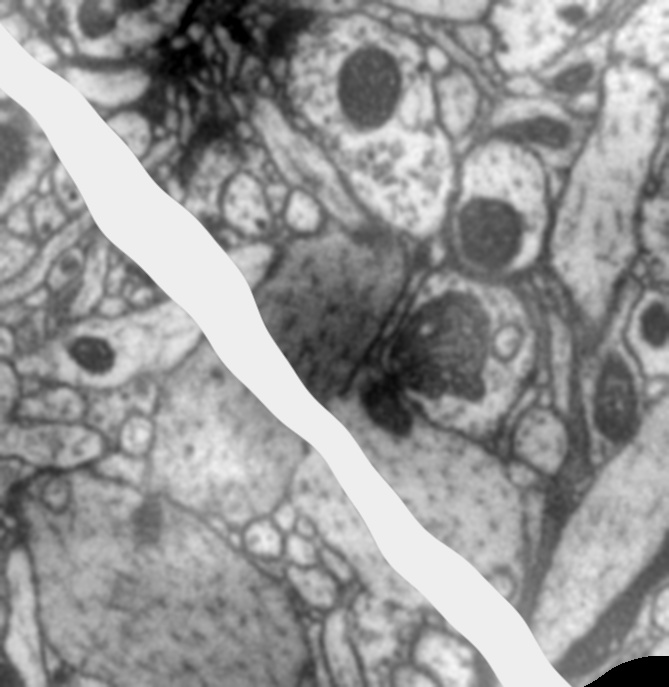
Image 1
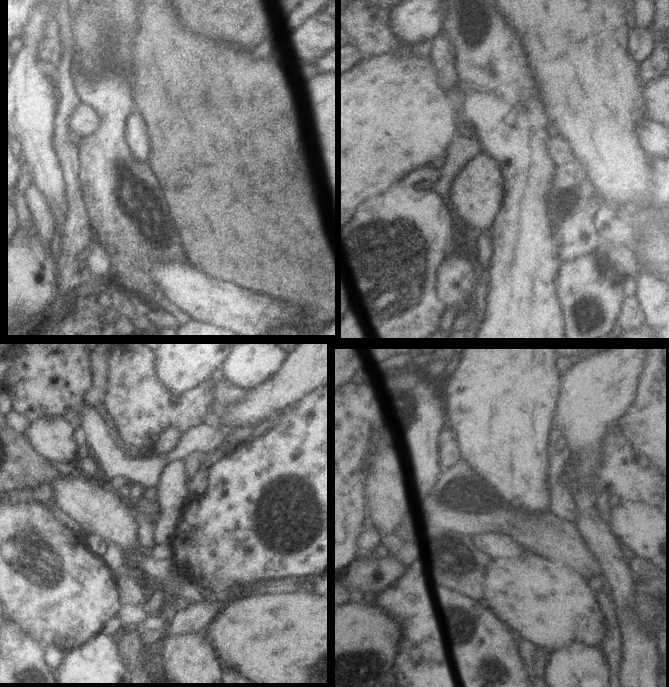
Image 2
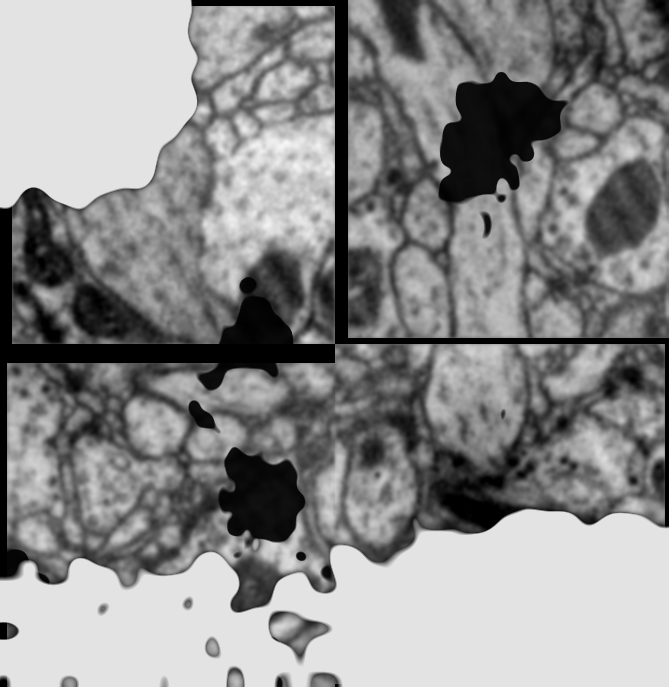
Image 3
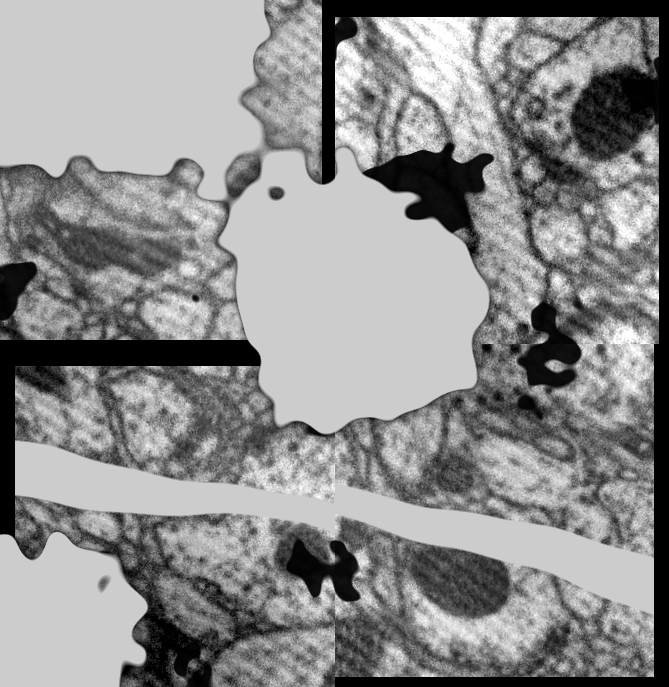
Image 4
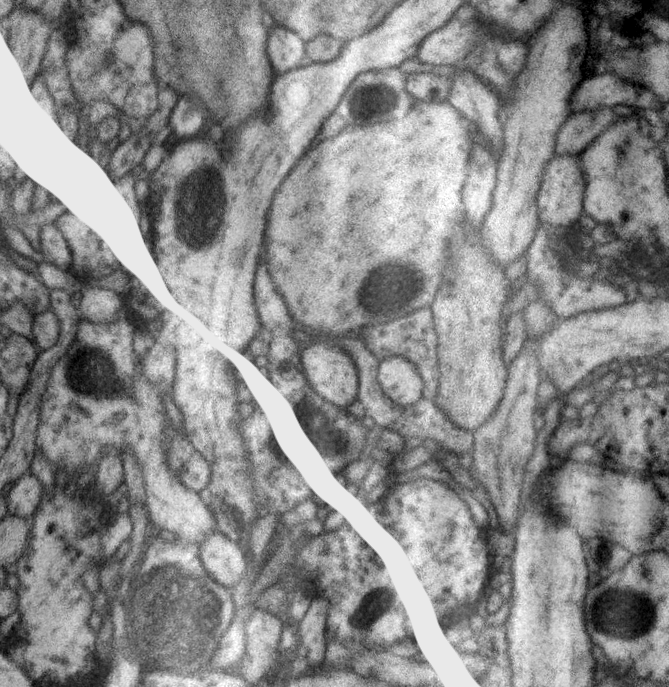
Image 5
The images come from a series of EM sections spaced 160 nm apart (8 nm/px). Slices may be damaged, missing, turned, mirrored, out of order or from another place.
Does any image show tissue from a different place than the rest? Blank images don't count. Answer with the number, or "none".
none

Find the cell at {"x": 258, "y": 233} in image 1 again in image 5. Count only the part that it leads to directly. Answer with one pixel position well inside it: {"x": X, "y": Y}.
{"x": 332, "y": 375}

